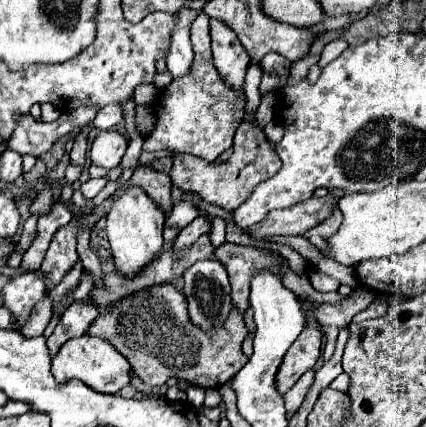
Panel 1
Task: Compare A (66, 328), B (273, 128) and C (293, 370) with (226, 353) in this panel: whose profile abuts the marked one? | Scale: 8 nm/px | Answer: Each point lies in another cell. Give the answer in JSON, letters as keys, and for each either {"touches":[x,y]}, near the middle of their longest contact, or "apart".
{"A":{"touches":[93,321]},"B":"apart","C":"apart"}

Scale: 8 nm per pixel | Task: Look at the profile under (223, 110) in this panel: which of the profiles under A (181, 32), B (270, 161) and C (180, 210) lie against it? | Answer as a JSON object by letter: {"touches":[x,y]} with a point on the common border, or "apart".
{"A":{"touches":[192,48]},"B":{"touches":[197,156]},"C":"apart"}

